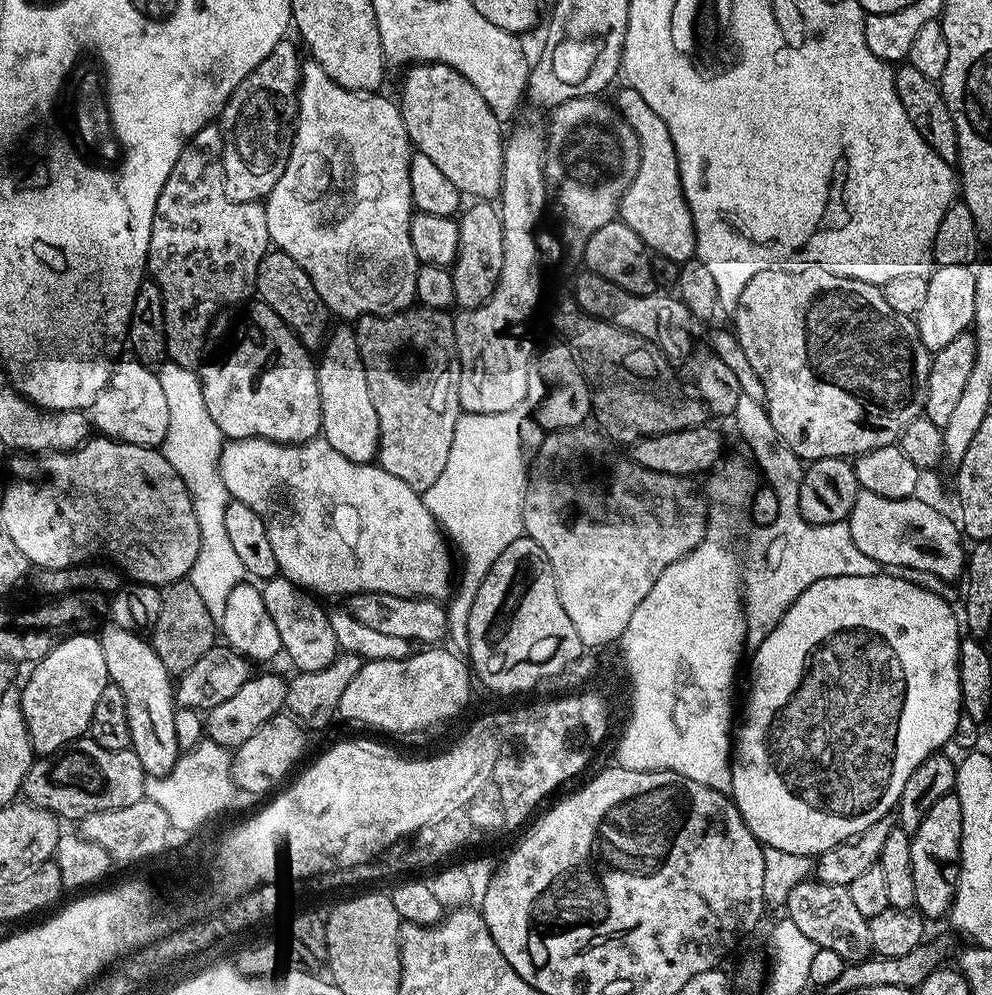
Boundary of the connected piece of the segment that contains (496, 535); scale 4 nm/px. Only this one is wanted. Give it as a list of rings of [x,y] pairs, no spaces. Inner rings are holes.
[[[527,407],[506,410],[502,414],[474,414],[464,412],[454,426],[454,442],[450,442],[450,454],[446,457],[446,466],[442,474],[438,474],[434,486],[424,491],[423,498],[426,510],[436,519],[436,523],[444,530],[445,536],[454,545],[460,568],[458,583],[447,601],[448,634],[452,640],[451,647],[457,653],[467,653],[470,646],[468,627],[470,626],[470,606],[474,606],[474,598],[478,598],[478,586],[482,586],[482,578],[490,574],[490,566],[498,562],[498,557],[506,554],[506,546],[525,535],[524,531],[524,491],[528,485],[528,471],[532,468],[532,459],[538,454],[545,438],[545,431],[534,419]]]

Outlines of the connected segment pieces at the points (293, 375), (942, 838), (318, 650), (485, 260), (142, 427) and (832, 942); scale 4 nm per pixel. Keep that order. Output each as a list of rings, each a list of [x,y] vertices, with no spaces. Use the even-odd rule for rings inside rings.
[[[252,303],[247,305],[248,313],[240,324],[240,333],[233,338],[224,356],[199,369],[206,410],[210,410],[210,418],[214,418],[218,430],[222,430],[228,440],[262,438],[279,444],[304,444],[317,439],[321,435],[320,395],[313,353],[288,329],[286,322],[270,310],[270,306]]]
[[[955,794],[938,798],[938,802],[934,802],[930,810],[926,810],[922,826],[918,826],[918,830],[911,833],[911,837],[910,867],[914,869],[915,911],[929,921],[936,920],[939,916],[947,917],[952,911],[956,883],[960,877],[962,802],[958,802]]]
[[[283,574],[272,580],[263,581],[262,591],[266,610],[270,618],[274,618],[274,626],[278,626],[278,638],[283,655],[288,655],[297,664],[295,667],[302,672],[322,670],[330,666],[330,662],[334,662],[338,655],[338,649],[328,612],[319,604],[321,601],[309,595],[300,585],[293,584]]]
[[[472,202],[459,213],[458,254],[450,266],[454,278],[455,307],[477,308],[482,306],[494,294],[498,278],[502,274],[502,222],[500,210],[492,202]],[[468,208],[468,209],[467,209]]]
[[[135,358],[116,360],[112,366],[112,373],[98,398],[90,405],[90,415],[93,429],[101,436],[109,436],[112,440],[121,440],[123,444],[146,446],[159,449],[166,438],[166,426],[170,426],[170,413],[166,407],[166,397],[162,390],[159,375],[153,369]]]
[[[809,878],[803,880],[798,886],[794,886],[794,890],[790,890],[786,907],[788,907],[788,916],[792,919],[789,920],[791,927],[802,930],[802,934],[806,934],[806,938],[810,938],[810,942],[814,942],[817,948],[834,950],[834,954],[842,954],[845,962],[868,959],[872,952],[870,926],[868,925],[869,917],[863,916],[854,906],[854,902],[850,899],[847,888],[830,886],[829,884],[821,883],[820,880],[815,878]]]

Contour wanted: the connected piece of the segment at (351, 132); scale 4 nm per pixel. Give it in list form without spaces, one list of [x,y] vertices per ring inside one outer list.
[[[305,59],[300,77],[300,94],[296,97],[296,122],[290,158],[286,162],[286,170],[282,170],[282,178],[274,182],[274,190],[270,190],[264,204],[271,243],[279,251],[290,254],[290,258],[294,258],[294,262],[298,262],[298,266],[302,266],[302,270],[310,274],[310,282],[314,282],[314,290],[318,290],[329,313],[336,315],[337,312],[340,316],[352,316],[351,318],[392,316],[395,312],[403,312],[404,309],[413,307],[416,300],[418,261],[414,254],[414,246],[410,243],[410,222],[414,215],[410,194],[410,162],[414,149],[408,140],[406,126],[402,122],[399,103],[395,99],[387,100],[380,95],[376,92],[355,92],[343,88],[338,82],[334,82],[334,78],[330,78],[330,74],[326,74],[326,70],[322,70],[322,66],[318,66],[315,60]]]

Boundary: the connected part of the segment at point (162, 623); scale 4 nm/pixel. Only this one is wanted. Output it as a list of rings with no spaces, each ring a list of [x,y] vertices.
[[[186,578],[167,585],[163,593],[162,611],[158,613],[158,622],[152,627],[150,639],[152,649],[158,658],[162,658],[162,666],[166,666],[166,670],[178,678],[217,643],[218,621],[210,614],[210,610],[206,610],[198,590],[194,590]]]

